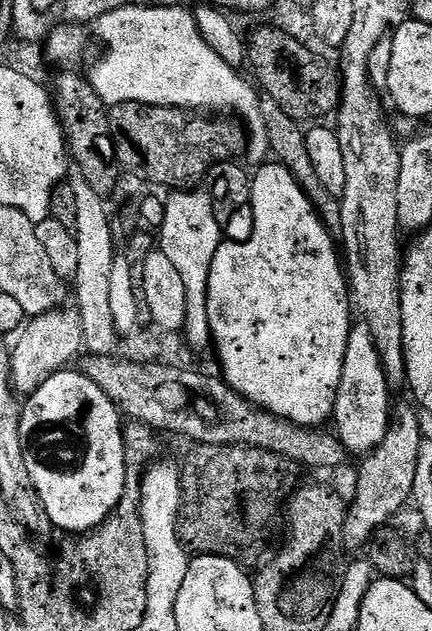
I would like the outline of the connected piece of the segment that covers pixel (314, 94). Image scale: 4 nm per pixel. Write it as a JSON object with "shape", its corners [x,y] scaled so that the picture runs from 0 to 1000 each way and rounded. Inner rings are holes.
{"shape":[[[602,40],[569,59],[569,97],[593,108],[590,127],[613,135],[616,152],[634,157],[644,170],[653,170],[678,189],[697,195],[722,192],[729,185],[775,181],[787,171],[792,152],[792,124],[775,108],[769,109],[750,97],[731,97],[731,90],[685,59],[674,59],[657,46],[637,46],[630,40]]]}

